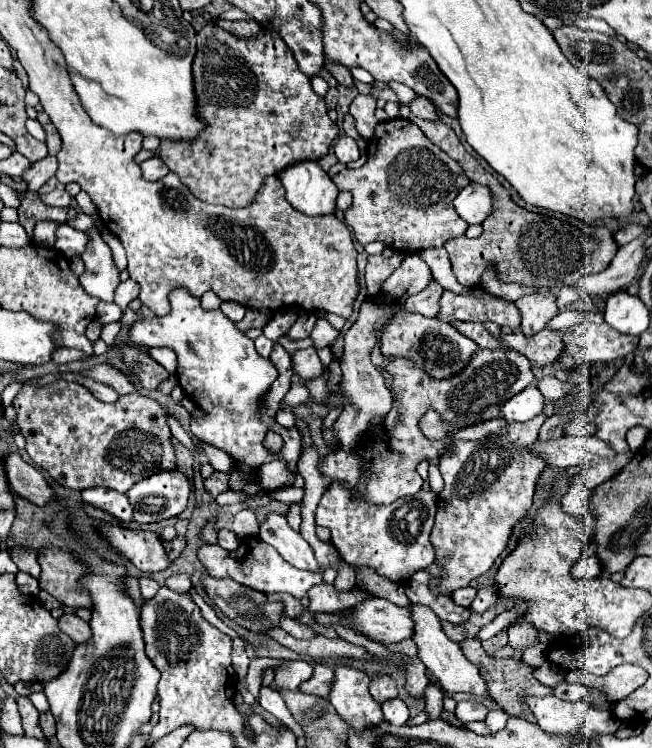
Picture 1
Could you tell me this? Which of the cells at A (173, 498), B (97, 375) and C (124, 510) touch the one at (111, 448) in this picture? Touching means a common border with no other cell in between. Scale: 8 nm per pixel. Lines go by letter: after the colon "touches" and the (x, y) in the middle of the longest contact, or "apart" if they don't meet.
A: touches (149, 476)
B: touches (128, 393)
C: touches (104, 486)

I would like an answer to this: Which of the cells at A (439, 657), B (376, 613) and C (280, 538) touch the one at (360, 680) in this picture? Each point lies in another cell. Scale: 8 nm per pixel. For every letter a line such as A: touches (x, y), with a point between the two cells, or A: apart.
A: apart
B: apart
C: apart

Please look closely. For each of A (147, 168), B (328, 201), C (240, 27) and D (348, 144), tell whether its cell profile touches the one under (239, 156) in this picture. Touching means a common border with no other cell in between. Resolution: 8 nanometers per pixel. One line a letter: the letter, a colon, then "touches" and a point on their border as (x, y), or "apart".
A: touches (163, 161)
B: touches (297, 163)
C: touches (234, 33)
D: touches (333, 141)

